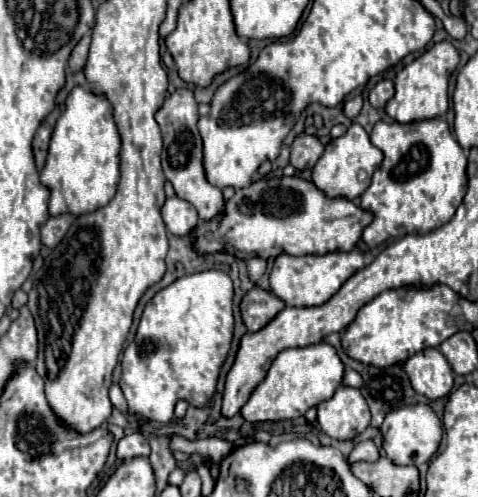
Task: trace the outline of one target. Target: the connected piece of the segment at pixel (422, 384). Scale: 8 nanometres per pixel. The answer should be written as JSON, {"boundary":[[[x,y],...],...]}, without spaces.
{"boundary":[[[426,348],[404,362],[412,388],[428,400],[438,400],[452,390],[454,378],[448,360],[438,348]]]}

